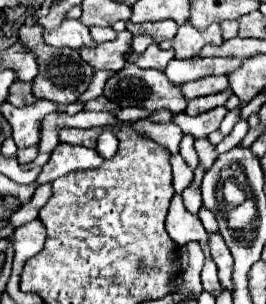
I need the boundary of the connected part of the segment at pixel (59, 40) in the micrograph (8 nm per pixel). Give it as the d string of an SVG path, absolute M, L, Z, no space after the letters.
M65 18L57 30L45 30L43 38L51 46L67 46L67 48L83 48L83 46L93 46L93 38L89 34L89 28L81 24L79 20L69 20Z

